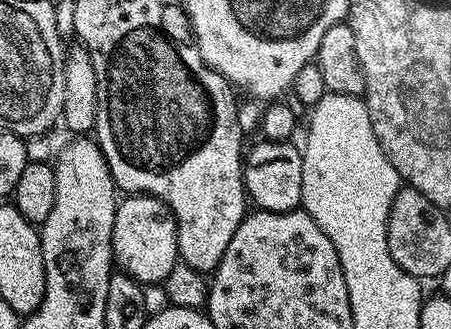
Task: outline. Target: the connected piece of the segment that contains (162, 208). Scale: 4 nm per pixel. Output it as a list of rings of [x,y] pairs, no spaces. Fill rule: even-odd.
[[[128,195],[116,204],[112,257],[115,266],[141,285],[163,284],[178,262],[176,219],[172,211],[153,195]]]

